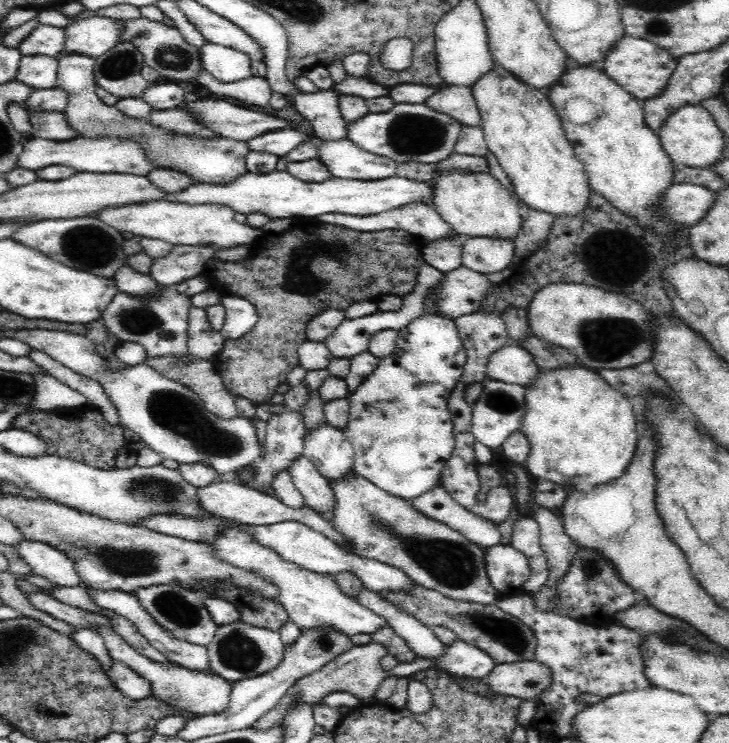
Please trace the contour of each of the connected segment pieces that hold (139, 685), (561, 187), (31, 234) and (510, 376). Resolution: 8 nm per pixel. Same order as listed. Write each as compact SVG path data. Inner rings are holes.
M112 660L108 677L124 696L132 700L144 700L151 694L151 684L119 660Z
M498 64L492 66L488 74L480 76L470 87L472 87L472 95L480 111L480 127L487 148L511 180L514 193L520 201L529 209L552 213L555 217L582 214L589 206L592 192L589 180L586 177L583 163L576 157L574 148L563 132L561 118L557 115L551 101L548 100L546 92L524 84Z
M78 217L73 219L42 219L30 222L18 228L12 239L17 243L28 245L28 248L44 252L54 260L79 269L81 272L92 273L98 277L114 279L115 275L127 264L127 254L122 251L125 238L119 230L104 224L92 217Z
M509 343L488 356L486 376L510 384L526 387L538 378L542 369L534 363L532 355L520 344Z

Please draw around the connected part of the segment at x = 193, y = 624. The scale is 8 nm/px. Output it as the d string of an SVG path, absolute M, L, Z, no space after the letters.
M160 584L138 588L134 591L134 595L138 597L138 602L148 616L160 624L161 628L170 631L177 640L207 646L215 638L215 632L219 627L210 617L204 604L204 599L208 596L206 592L185 589L180 585Z

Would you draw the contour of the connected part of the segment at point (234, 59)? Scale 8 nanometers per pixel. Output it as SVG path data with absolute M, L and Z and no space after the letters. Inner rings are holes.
M205 40L199 52L203 69L222 83L238 82L252 76L251 58L235 48Z

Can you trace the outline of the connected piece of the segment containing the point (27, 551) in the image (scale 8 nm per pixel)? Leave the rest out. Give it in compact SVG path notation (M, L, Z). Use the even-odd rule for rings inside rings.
M22 540L13 547L20 561L30 565L35 575L61 587L80 585L76 564L68 559L64 552L60 552L60 549L52 547L51 544L32 540Z

